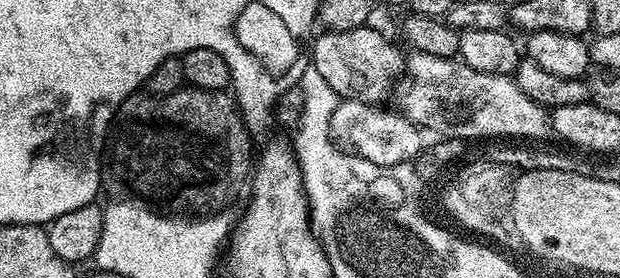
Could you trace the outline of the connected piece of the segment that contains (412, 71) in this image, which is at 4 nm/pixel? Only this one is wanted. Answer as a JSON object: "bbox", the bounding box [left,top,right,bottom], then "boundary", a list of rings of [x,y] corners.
{"bbox":[400,52,551,142],"boundary":[[[414,52],[408,60],[408,77],[410,76],[410,89],[402,100],[400,111],[414,124],[423,130],[438,132],[439,137],[454,137],[465,142],[471,142],[477,136],[482,138],[546,138],[551,135],[550,112],[542,108],[516,82],[509,76],[496,74],[480,74],[480,70],[472,70],[460,58],[445,60],[436,58],[432,54]]]}

